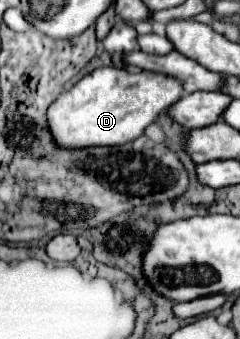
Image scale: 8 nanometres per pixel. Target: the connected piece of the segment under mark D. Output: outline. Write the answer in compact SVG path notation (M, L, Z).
M98 68L86 74L70 90L62 92L46 110L46 126L54 146L66 150L82 150L96 146L128 144L144 134L156 118L178 102L182 86L168 76L154 72L128 74L116 68Z

